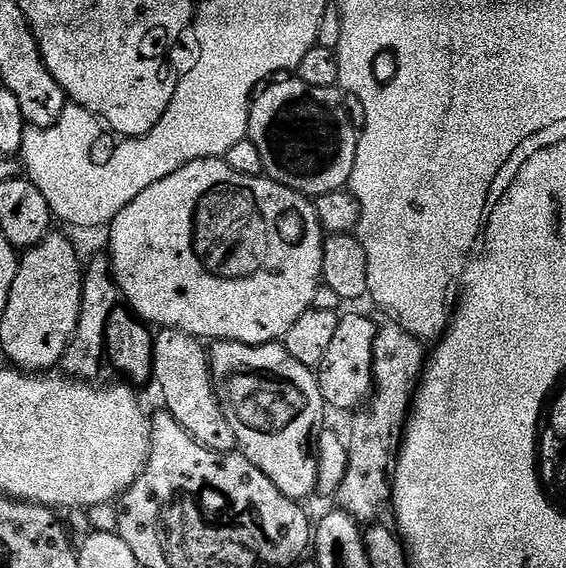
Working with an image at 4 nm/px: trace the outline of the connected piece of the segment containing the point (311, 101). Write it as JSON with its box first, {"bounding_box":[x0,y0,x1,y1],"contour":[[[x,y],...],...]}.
{"bounding_box":[248,79,360,199],"contour":[[[297,79],[282,80],[267,84],[250,107],[248,140],[260,150],[265,176],[311,199],[346,189],[356,163],[360,133],[350,122],[349,111],[342,106],[343,94],[337,88],[310,89]]]}

